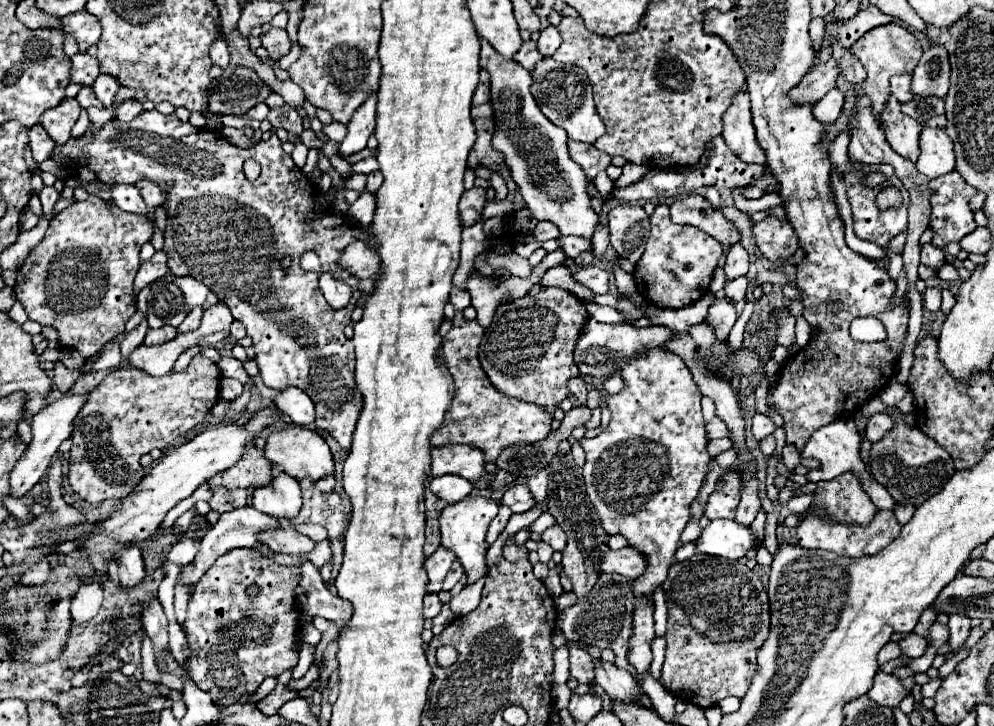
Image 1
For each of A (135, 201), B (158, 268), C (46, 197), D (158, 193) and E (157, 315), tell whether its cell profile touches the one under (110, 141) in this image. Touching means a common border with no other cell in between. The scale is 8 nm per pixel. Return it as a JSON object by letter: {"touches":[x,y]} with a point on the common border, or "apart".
{"A":{"touches":[122,183]},"B":{"touches":[167,260]},"C":"apart","D":{"touches":[156,183]},"E":{"touches":[192,277]}}

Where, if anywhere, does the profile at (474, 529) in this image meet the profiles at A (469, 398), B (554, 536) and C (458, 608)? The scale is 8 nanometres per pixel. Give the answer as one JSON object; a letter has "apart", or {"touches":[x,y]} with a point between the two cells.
{"A":"apart","B":"apart","C":{"touches":[476,580]}}

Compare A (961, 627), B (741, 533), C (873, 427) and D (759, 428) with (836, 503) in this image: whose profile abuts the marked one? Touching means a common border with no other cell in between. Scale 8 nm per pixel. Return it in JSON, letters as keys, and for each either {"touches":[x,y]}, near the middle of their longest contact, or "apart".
{"A":"apart","B":"apart","C":"apart","D":"apart"}

